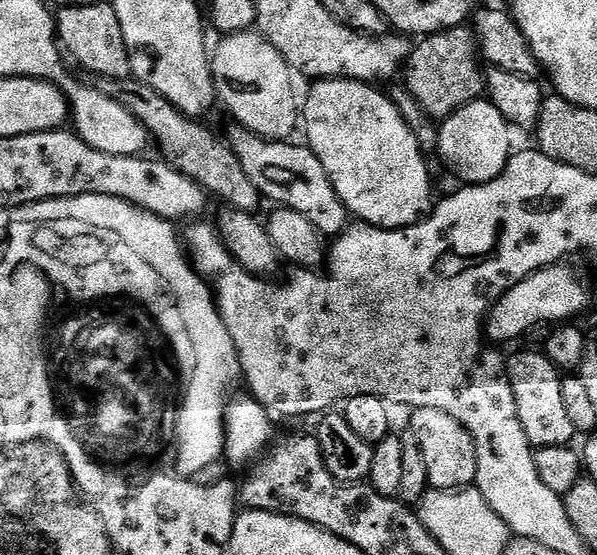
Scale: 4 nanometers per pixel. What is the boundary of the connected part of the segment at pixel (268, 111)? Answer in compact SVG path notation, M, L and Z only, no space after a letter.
M255 30L240 31L236 35L225 35L219 40L216 52L210 55L212 84L221 104L228 106L235 122L247 131L264 139L284 141L298 127L298 103L292 100L293 72L288 63L270 45L270 41Z

